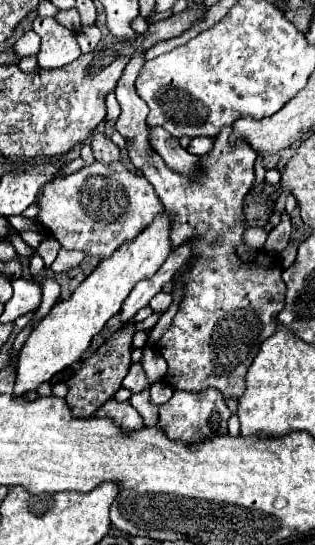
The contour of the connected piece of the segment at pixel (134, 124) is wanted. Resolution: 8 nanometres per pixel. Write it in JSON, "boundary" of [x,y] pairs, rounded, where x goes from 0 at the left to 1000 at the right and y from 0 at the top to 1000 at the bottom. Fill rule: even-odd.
{"boundary":[[[425,95],[387,132],[387,143],[375,147],[368,180],[387,209],[368,220],[368,235],[406,253],[419,301],[457,316],[521,382],[546,393],[546,451],[571,451],[616,433],[635,437],[616,451],[616,470],[635,470],[635,477],[578,506],[590,517],[584,550],[502,631],[508,650],[533,664],[527,705],[552,716],[597,719],[673,708],[711,727],[762,730],[775,723],[775,690],[787,672],[819,650],[832,628],[883,602],[876,580],[902,565],[908,536],[889,481],[857,473],[844,462],[787,455],[768,444],[768,426],[781,418],[775,360],[806,334],[813,279],[781,261],[730,268],[724,250],[737,235],[724,231],[679,253],[673,279],[641,286],[648,319],[629,330],[578,327],[527,308],[521,294],[476,279],[463,253],[470,194],[425,161],[425,147],[457,114],[463,95]]]}

